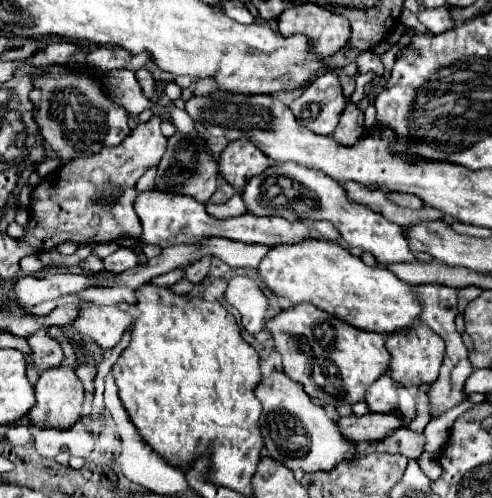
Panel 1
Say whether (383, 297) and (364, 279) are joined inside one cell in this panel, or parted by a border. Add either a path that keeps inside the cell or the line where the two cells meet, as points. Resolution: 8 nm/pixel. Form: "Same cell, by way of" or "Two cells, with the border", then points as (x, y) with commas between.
Same cell, by way of (367, 295)

